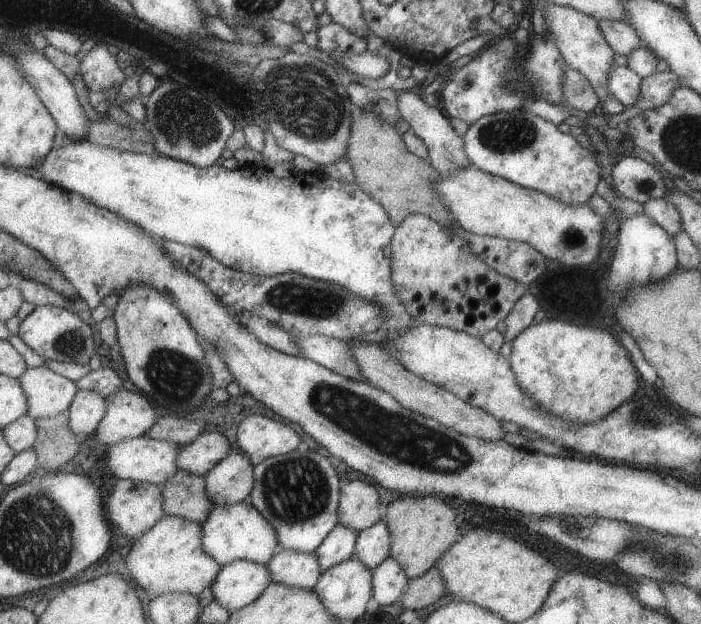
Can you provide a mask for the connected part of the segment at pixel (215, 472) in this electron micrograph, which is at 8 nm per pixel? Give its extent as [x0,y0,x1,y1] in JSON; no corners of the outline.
[205,452,254,506]

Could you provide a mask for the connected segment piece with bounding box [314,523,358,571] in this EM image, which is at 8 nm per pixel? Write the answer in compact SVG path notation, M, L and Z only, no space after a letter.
M338 523L314 552L321 570L328 570L334 565L354 558L357 538L356 531Z

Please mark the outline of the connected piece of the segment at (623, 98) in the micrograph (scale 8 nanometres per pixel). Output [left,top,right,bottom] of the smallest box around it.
[609,65,642,108]

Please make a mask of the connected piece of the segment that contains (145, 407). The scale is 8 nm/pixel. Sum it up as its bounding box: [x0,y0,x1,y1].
[96,389,156,446]

